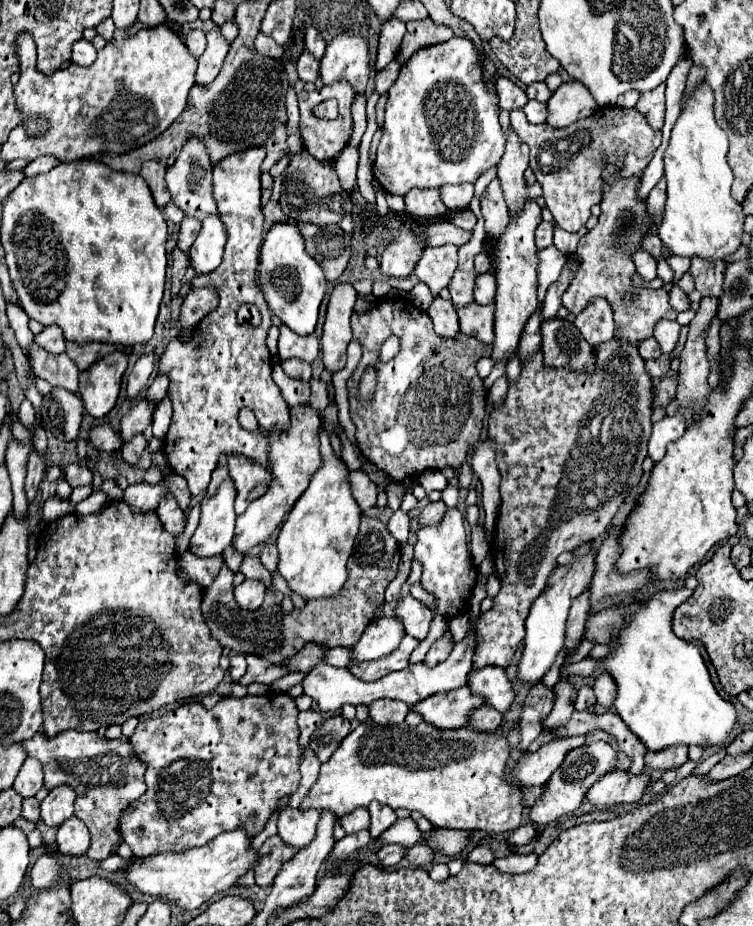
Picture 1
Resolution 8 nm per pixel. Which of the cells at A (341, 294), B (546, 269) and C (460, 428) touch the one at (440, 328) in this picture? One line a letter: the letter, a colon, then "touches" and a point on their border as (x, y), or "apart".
A: apart
B: apart
C: touches (435, 331)

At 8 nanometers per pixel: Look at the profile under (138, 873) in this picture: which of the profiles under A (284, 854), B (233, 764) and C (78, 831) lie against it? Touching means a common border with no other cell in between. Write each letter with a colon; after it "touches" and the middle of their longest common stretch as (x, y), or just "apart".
A: touches (256, 859)
B: touches (200, 845)
C: apart

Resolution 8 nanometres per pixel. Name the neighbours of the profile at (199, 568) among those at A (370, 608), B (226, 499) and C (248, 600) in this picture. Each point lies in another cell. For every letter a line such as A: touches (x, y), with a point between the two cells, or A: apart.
A: touches (214, 577)
B: touches (203, 556)
C: apart

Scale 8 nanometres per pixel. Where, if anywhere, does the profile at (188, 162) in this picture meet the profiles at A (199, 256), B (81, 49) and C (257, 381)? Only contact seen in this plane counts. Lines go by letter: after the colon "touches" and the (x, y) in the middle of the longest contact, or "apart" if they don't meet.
A: touches (207, 216)
B: apart
C: touches (212, 191)

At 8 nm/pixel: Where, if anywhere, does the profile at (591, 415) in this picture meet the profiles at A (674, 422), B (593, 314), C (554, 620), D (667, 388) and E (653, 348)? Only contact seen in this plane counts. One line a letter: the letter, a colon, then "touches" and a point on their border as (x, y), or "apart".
A: touches (648, 440)
B: touches (604, 341)
C: touches (533, 602)
D: touches (654, 397)
E: touches (639, 353)

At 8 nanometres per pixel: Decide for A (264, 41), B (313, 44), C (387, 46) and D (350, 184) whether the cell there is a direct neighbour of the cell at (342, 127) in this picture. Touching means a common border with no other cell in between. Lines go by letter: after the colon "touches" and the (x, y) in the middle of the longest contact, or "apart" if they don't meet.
A: apart
B: apart
C: apart
D: touches (340, 153)

